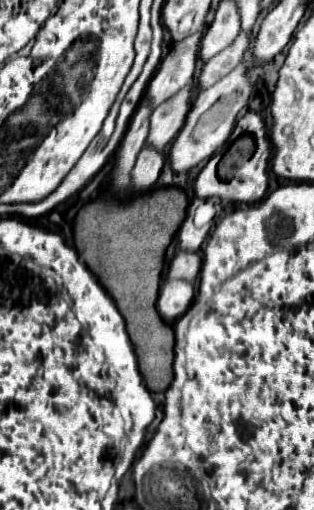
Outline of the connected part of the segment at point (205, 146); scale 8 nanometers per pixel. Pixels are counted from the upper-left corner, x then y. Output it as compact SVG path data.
M241 64L233 72L229 72L227 76L223 76L215 86L199 92L193 98L191 110L189 110L189 114L185 118L185 124L179 130L179 134L177 134L171 150L167 154L171 170L175 174L187 172L187 170L199 166L201 162L209 160L215 154L215 150L219 150L221 146L225 146L225 142L231 136L231 130L235 126L235 118L237 118L239 110L247 104L247 100L249 100L251 94L253 94L253 84L245 78L245 68Z

